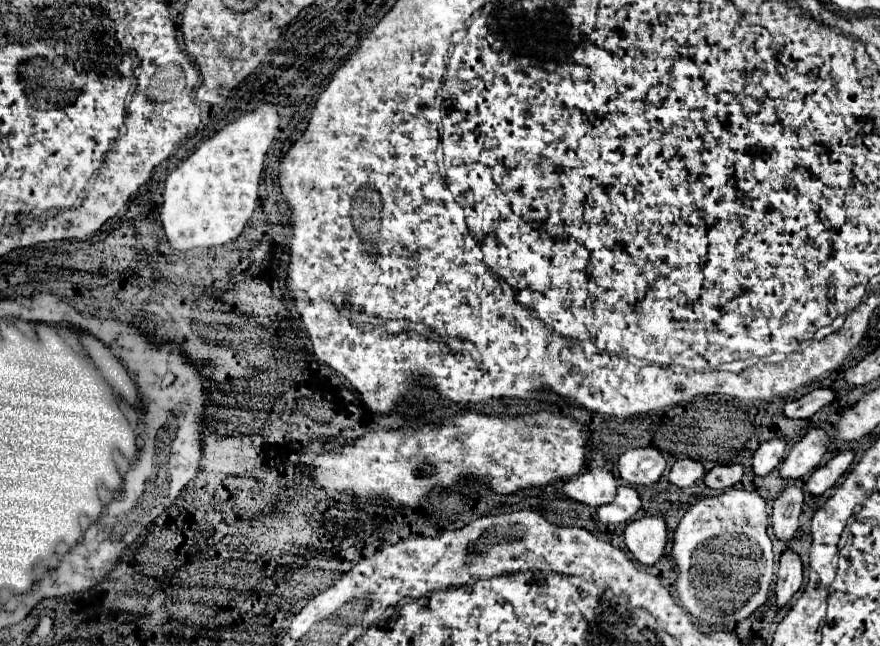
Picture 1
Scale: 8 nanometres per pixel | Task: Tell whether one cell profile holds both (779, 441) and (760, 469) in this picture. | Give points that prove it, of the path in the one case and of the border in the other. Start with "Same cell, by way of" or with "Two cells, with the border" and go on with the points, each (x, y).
Same cell, by way of (766, 455)

